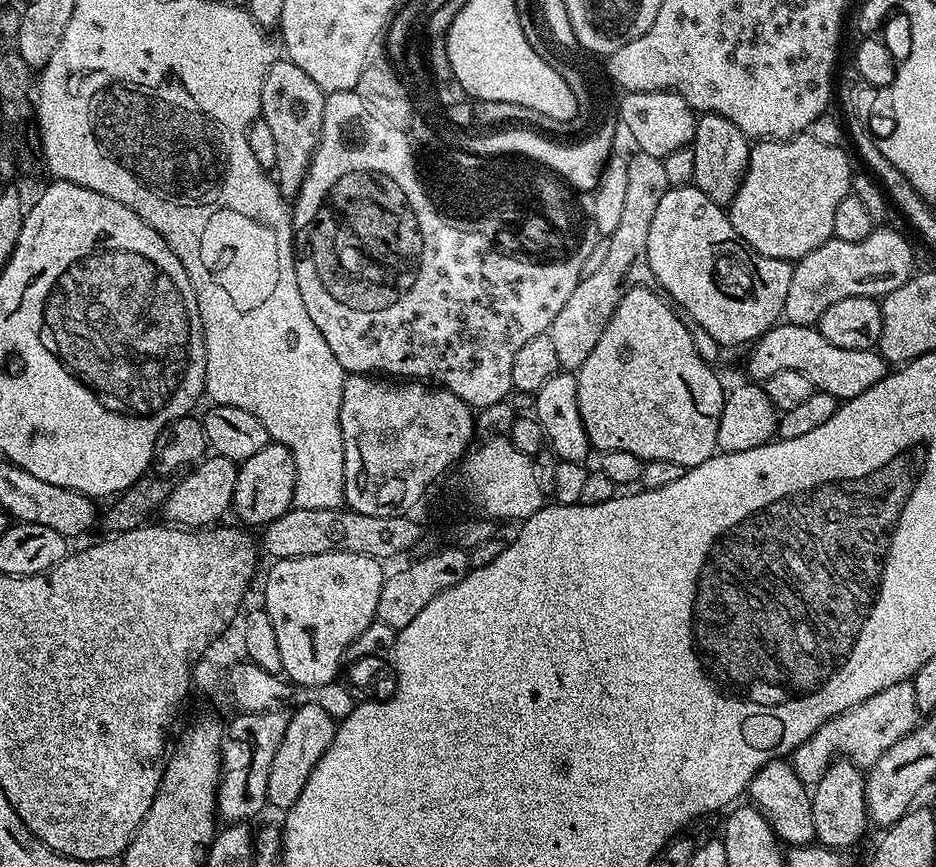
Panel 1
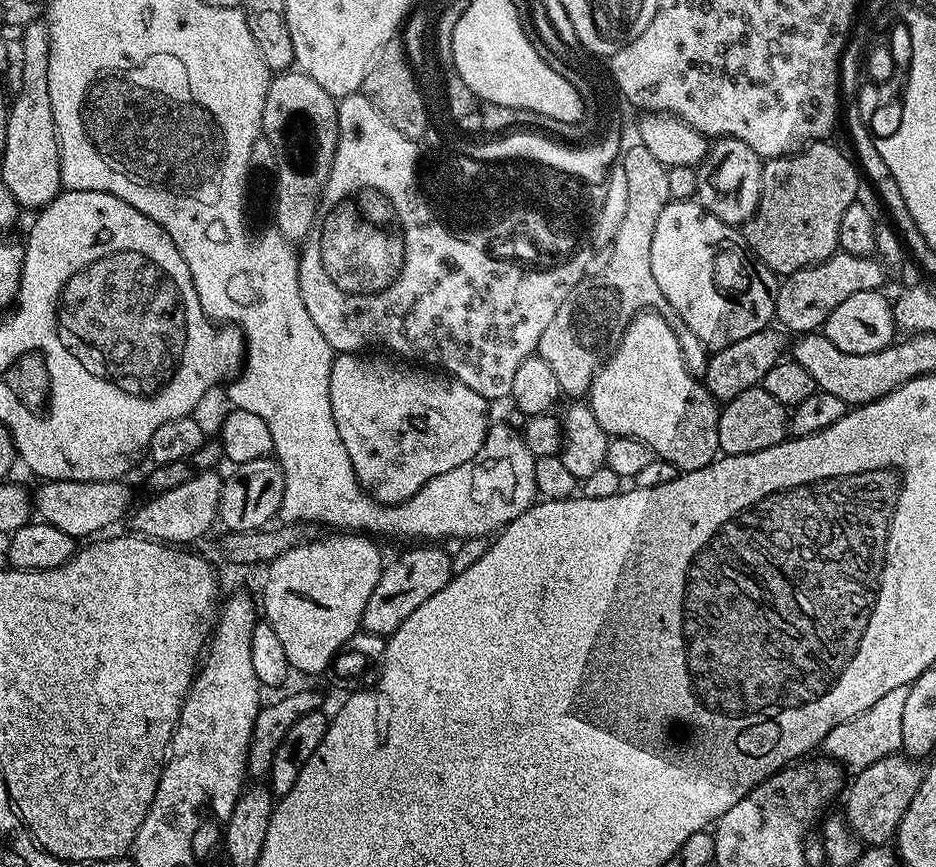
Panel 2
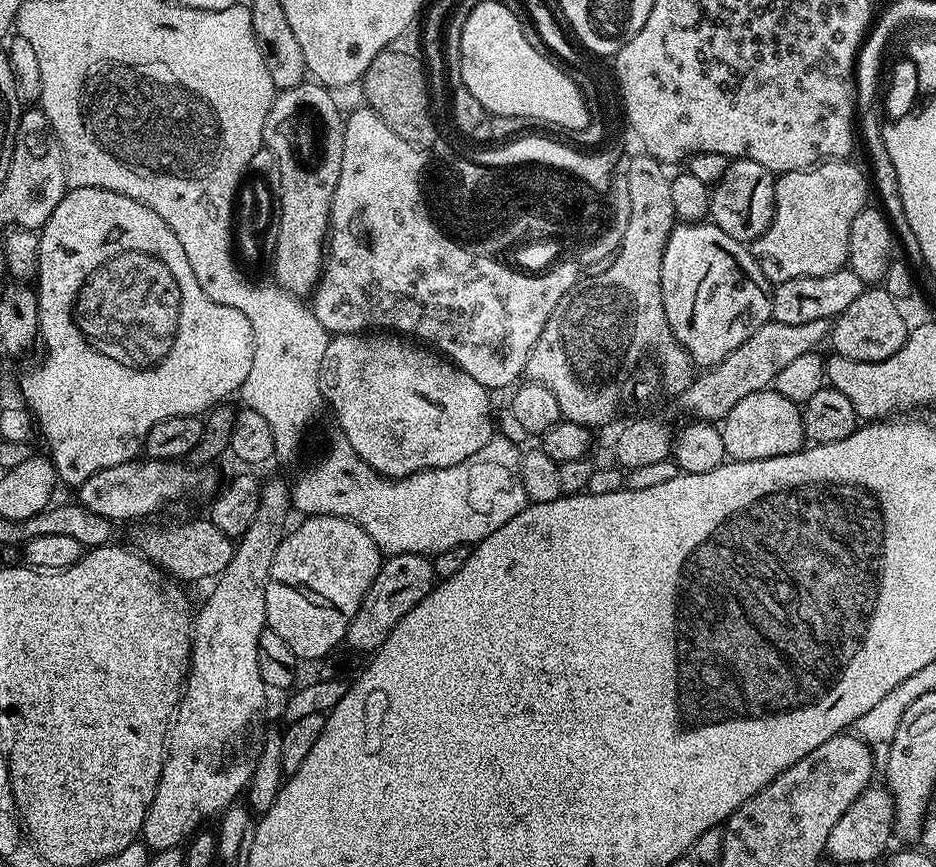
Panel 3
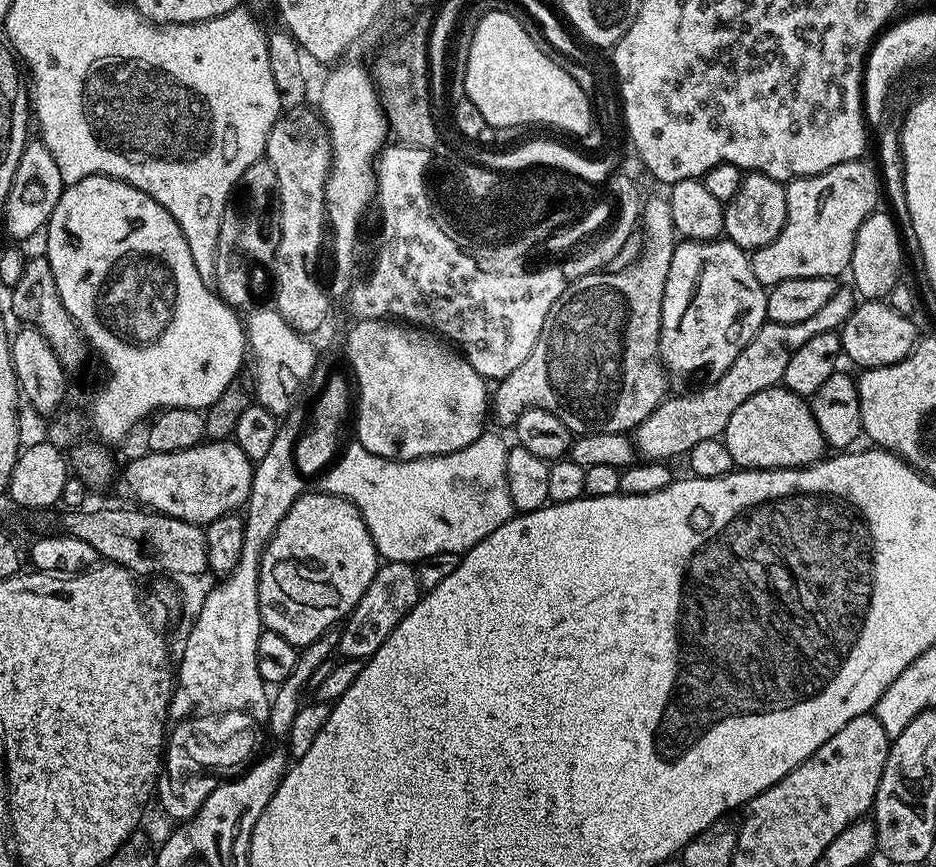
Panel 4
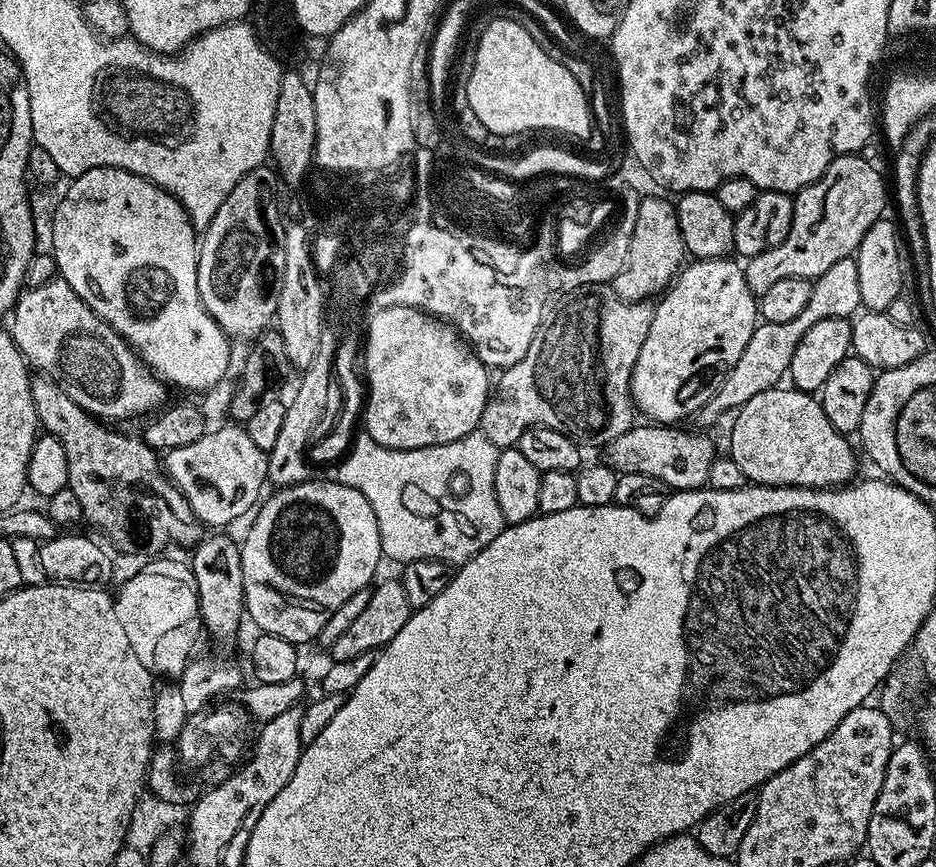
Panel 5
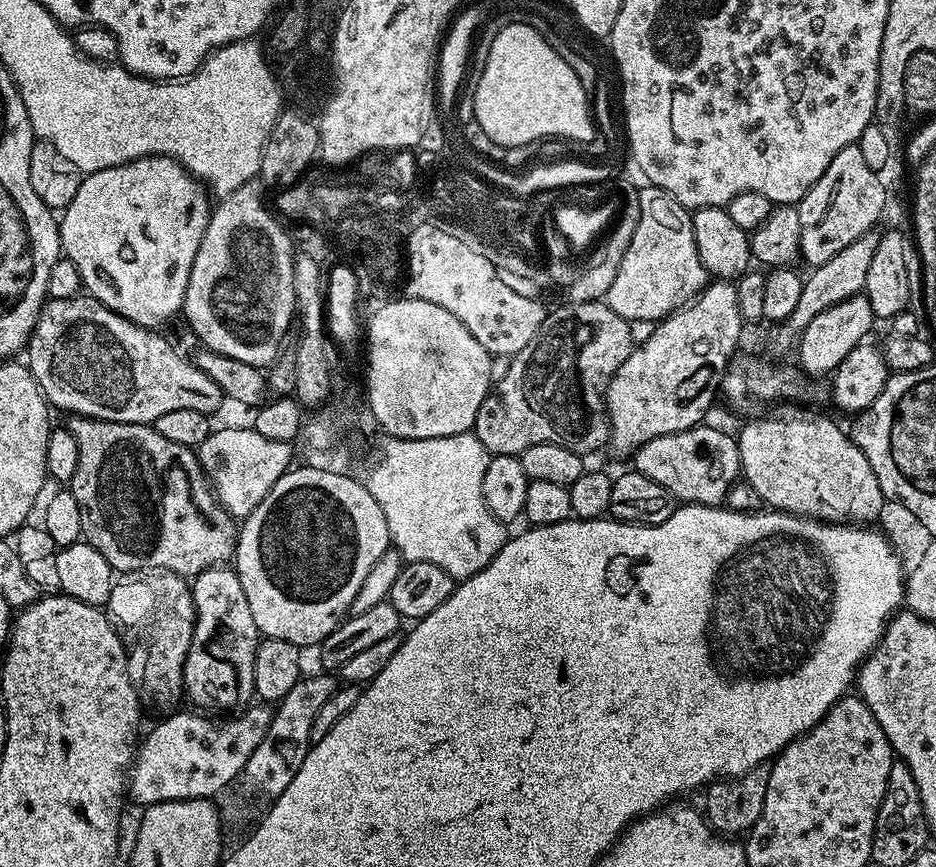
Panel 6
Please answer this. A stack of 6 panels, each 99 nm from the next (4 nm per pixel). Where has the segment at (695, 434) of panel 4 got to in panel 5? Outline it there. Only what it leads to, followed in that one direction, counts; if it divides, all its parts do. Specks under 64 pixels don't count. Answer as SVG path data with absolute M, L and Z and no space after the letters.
M852 256L842 258L842 262L834 262L830 270L820 272L815 277L810 294L810 302L798 314L798 318L790 318L790 322L777 324L757 323L750 342L746 342L746 350L742 350L742 358L733 364L730 374L724 379L724 384L716 391L714 398L698 413L698 420L704 424L712 424L723 412L731 413L738 410L754 394L762 394L766 390L777 387L780 379L788 376L790 358L794 358L794 350L798 350L798 342L802 342L802 334L814 326L814 322L826 318L855 317L861 311L860 295L858 294L858 266Z

